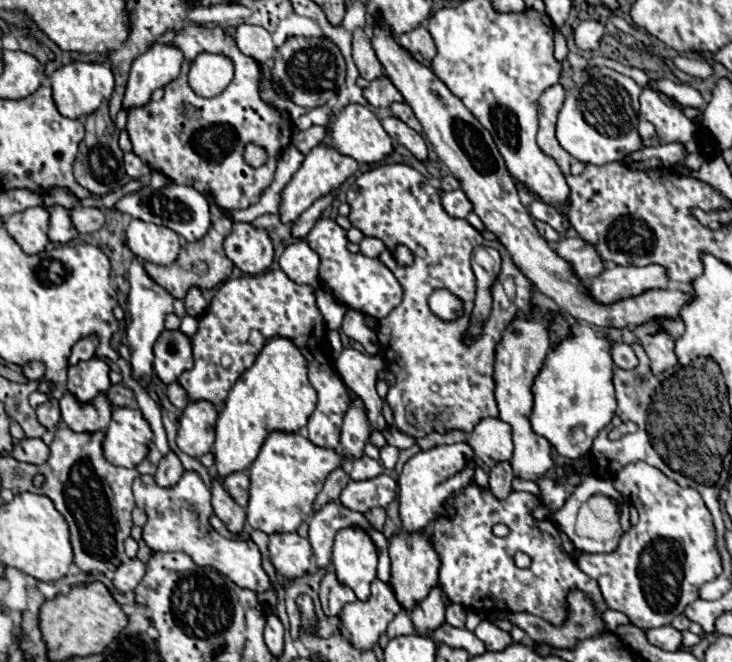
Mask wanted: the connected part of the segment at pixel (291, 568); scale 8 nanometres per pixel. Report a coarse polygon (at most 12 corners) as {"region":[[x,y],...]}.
{"region":[[272,534],[268,558],[286,582],[317,570],[310,542]]}

